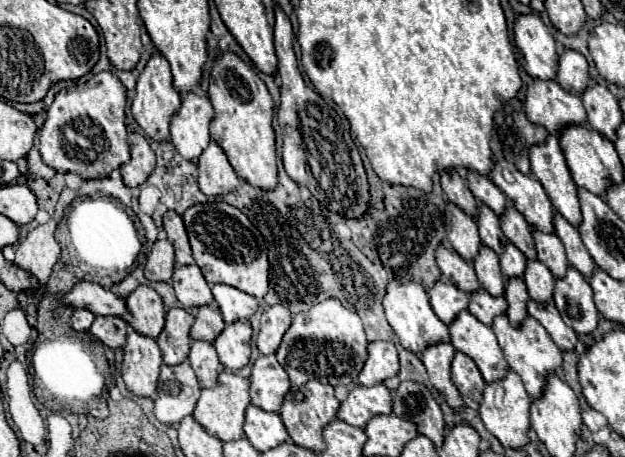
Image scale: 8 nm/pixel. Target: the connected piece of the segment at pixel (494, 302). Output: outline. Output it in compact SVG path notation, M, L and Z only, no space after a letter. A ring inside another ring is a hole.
M476 289L470 293L468 311L478 317L484 325L492 325L492 319L500 313L506 313L506 299L504 297L492 297L486 293L486 289Z

